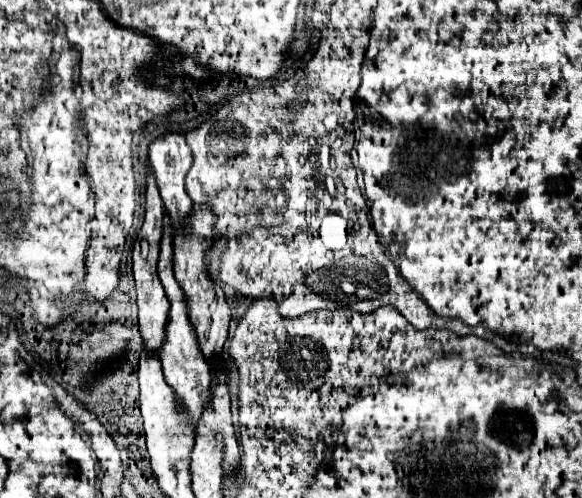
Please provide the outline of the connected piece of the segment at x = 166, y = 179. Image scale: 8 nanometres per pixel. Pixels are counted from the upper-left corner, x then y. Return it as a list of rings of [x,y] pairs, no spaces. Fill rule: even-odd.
[[[167,133],[161,139],[155,139],[149,147],[149,161],[151,161],[151,167],[155,171],[157,187],[159,187],[161,199],[165,203],[165,209],[167,209],[171,221],[173,221],[173,227],[177,229],[181,225],[181,219],[185,219],[191,211],[191,199],[189,199],[189,195],[185,191],[185,183],[183,183],[187,171],[191,169],[191,149],[187,147],[185,135]]]

